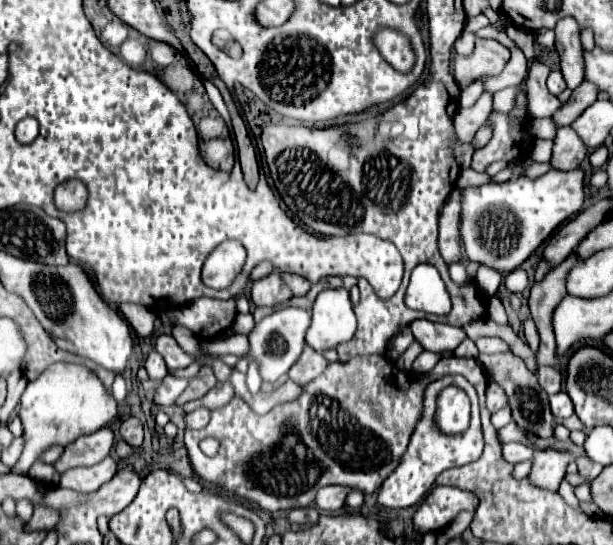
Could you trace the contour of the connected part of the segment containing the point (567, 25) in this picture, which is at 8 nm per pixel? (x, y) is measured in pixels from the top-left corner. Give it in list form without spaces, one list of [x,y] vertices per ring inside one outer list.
[[[566,18],[558,22],[556,32],[556,50],[560,54],[560,70],[570,90],[578,88],[584,80],[584,56],[580,44],[580,28],[574,20]]]

